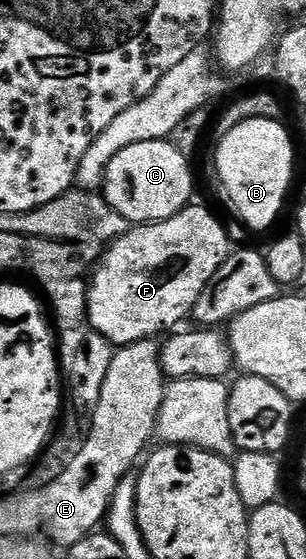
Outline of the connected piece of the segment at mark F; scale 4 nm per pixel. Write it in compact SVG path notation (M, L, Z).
M191 204L163 222L127 229L93 271L87 302L89 329L100 332L116 348L173 331L177 322L188 318L200 292L231 253L221 220L206 206Z

